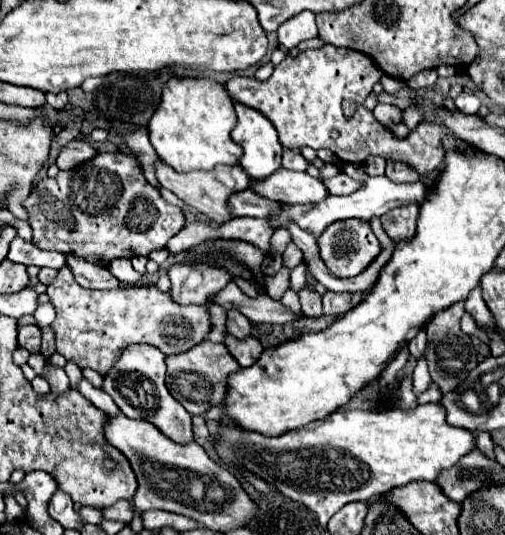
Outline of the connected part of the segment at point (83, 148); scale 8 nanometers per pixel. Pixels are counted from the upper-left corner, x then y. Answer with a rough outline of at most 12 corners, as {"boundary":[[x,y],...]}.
{"boundary":[[69,141],[57,157],[59,169],[93,159],[97,149],[87,141]]}

